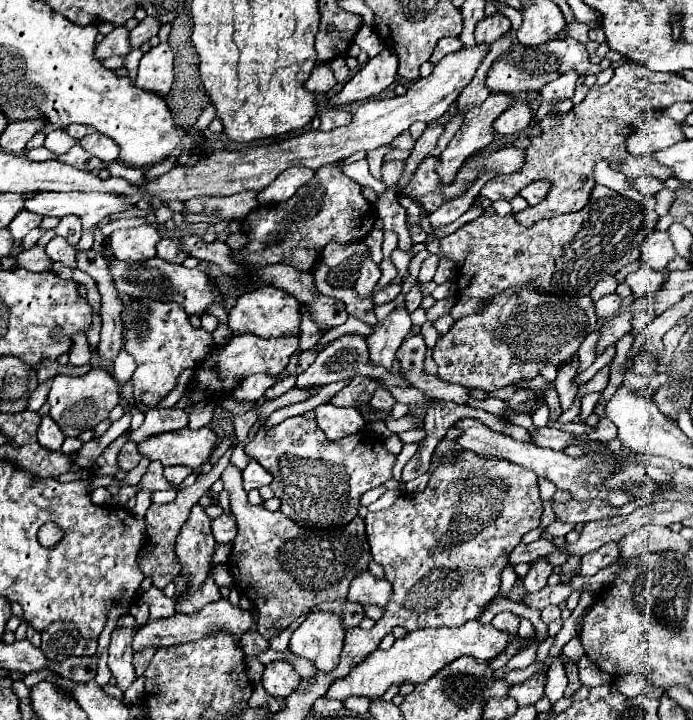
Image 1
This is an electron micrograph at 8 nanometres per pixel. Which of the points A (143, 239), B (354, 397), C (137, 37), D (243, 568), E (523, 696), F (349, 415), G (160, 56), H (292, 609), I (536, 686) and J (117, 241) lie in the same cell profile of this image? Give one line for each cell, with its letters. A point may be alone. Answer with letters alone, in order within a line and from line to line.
A J
B
C
D H
E I
F
G

